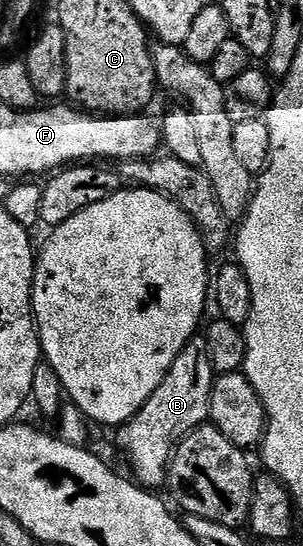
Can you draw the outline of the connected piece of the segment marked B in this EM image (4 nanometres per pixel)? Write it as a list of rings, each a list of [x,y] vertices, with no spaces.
[[[193,337],[189,341],[188,346],[182,349],[182,353],[174,361],[174,365],[170,365],[170,373],[162,381],[162,385],[158,385],[158,389],[154,389],[154,393],[146,401],[146,405],[142,405],[142,409],[129,421],[123,424],[115,432],[116,439],[120,442],[120,447],[124,450],[124,455],[128,458],[128,463],[132,466],[131,474],[134,476],[135,482],[139,483],[145,489],[160,489],[168,482],[168,467],[172,463],[172,457],[176,454],[177,447],[191,431],[198,427],[205,426],[209,422],[210,412],[212,410],[212,381],[214,372],[212,370],[212,362],[208,356],[208,346],[203,337]]]

